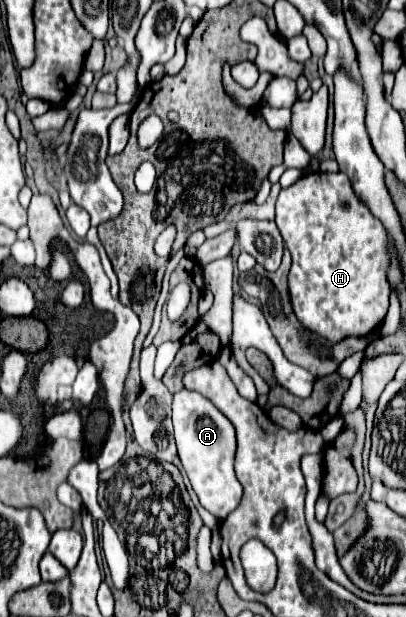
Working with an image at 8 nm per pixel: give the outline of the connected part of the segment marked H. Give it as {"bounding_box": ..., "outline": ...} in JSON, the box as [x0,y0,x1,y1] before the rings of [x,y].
{"bounding_box":[276,172,390,342],"outline":[[[312,172],[312,174],[302,176],[300,180],[296,180],[292,186],[282,188],[278,202],[276,202],[276,226],[278,226],[278,230],[284,238],[290,254],[292,254],[292,268],[290,268],[290,274],[288,274],[288,286],[290,286],[292,308],[294,308],[298,320],[304,324],[304,328],[336,342],[336,340],[342,340],[346,336],[364,336],[384,320],[384,316],[388,312],[388,294],[390,294],[390,288],[388,288],[388,264],[390,264],[390,260],[388,260],[388,234],[384,232],[384,226],[380,224],[380,220],[376,220],[368,212],[368,208],[354,196],[348,176],[344,176],[342,172],[338,172],[338,174]]]}

